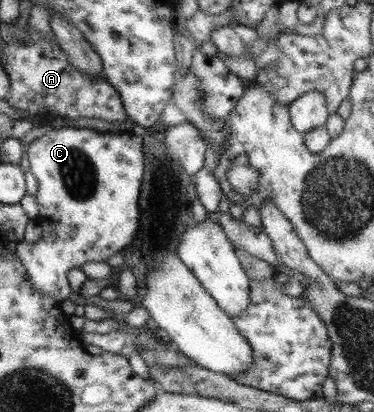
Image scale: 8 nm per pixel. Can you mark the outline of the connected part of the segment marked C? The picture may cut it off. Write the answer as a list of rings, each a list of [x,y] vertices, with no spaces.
[[[65,127],[60,130],[50,130],[46,132],[44,136],[38,138],[36,141],[29,145],[28,160],[30,160],[29,170],[34,173],[38,183],[38,192],[35,194],[35,201],[38,204],[38,220],[40,226],[42,226],[42,236],[40,240],[34,242],[34,245],[26,245],[25,243],[19,245],[16,248],[17,258],[24,264],[27,280],[34,286],[34,290],[54,298],[58,302],[62,302],[64,298],[70,298],[72,291],[70,289],[70,283],[68,283],[67,274],[74,268],[81,268],[86,262],[92,261],[104,261],[106,262],[109,256],[120,252],[124,246],[128,246],[132,240],[134,240],[134,234],[136,234],[136,228],[138,228],[138,216],[140,216],[139,196],[142,188],[142,179],[144,176],[144,153],[142,152],[143,138],[142,133],[137,132],[130,134],[130,132],[99,132],[88,128],[75,128]]]

